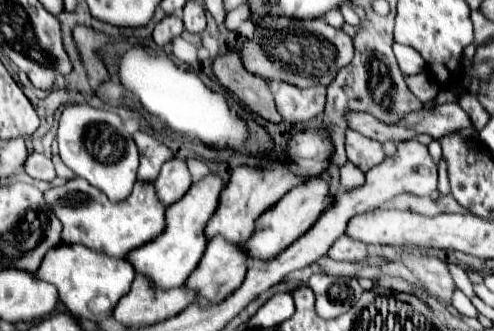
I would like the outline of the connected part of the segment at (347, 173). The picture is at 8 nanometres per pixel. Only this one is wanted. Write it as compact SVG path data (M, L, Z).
M349 160L341 166L341 186L343 188L353 188L353 186L359 186L365 182L365 174L355 166L355 164L349 164Z

